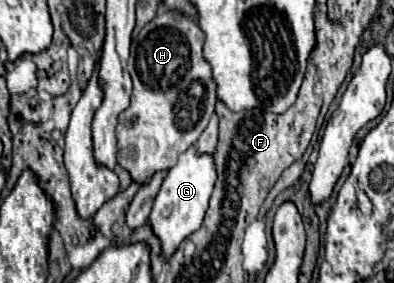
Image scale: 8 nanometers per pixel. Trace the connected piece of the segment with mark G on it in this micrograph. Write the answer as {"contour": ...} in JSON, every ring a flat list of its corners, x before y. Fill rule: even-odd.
{"contour":[[192,146,184,154,180,154,178,164,168,172,164,178,164,184,160,192,156,194,152,212,150,212,150,226,152,232,158,236,160,246,162,246,162,256,170,258,178,246,200,228,204,214,208,210,208,198,212,194,216,182,216,168,214,168,214,158,212,156,202,156,198,150]]}

